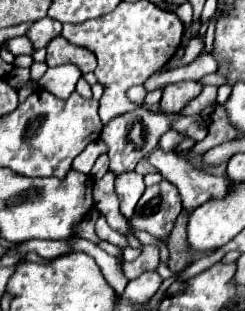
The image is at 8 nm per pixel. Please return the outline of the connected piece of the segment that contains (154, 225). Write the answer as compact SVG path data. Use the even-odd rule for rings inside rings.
M162 180L146 188L130 218L130 226L134 230L146 230L156 238L168 238L180 210L180 192L168 180Z

